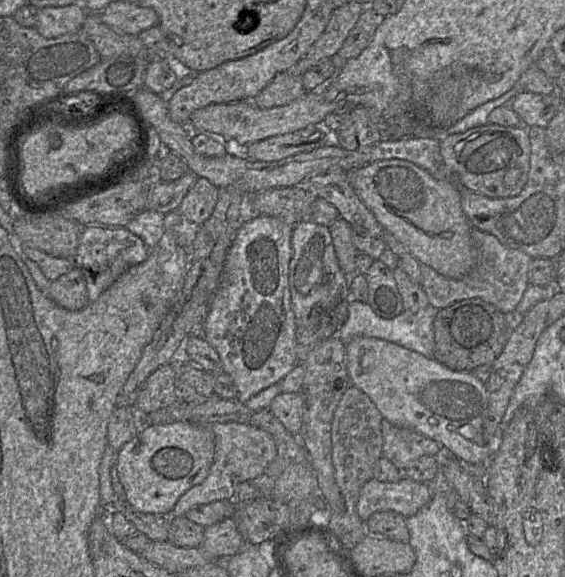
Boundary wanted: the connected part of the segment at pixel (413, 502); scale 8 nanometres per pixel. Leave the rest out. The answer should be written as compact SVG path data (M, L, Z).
M403 476L397 482L381 482L374 478L361 488L356 511L364 522L377 511L395 511L405 518L415 515L431 499L429 482L417 482Z

